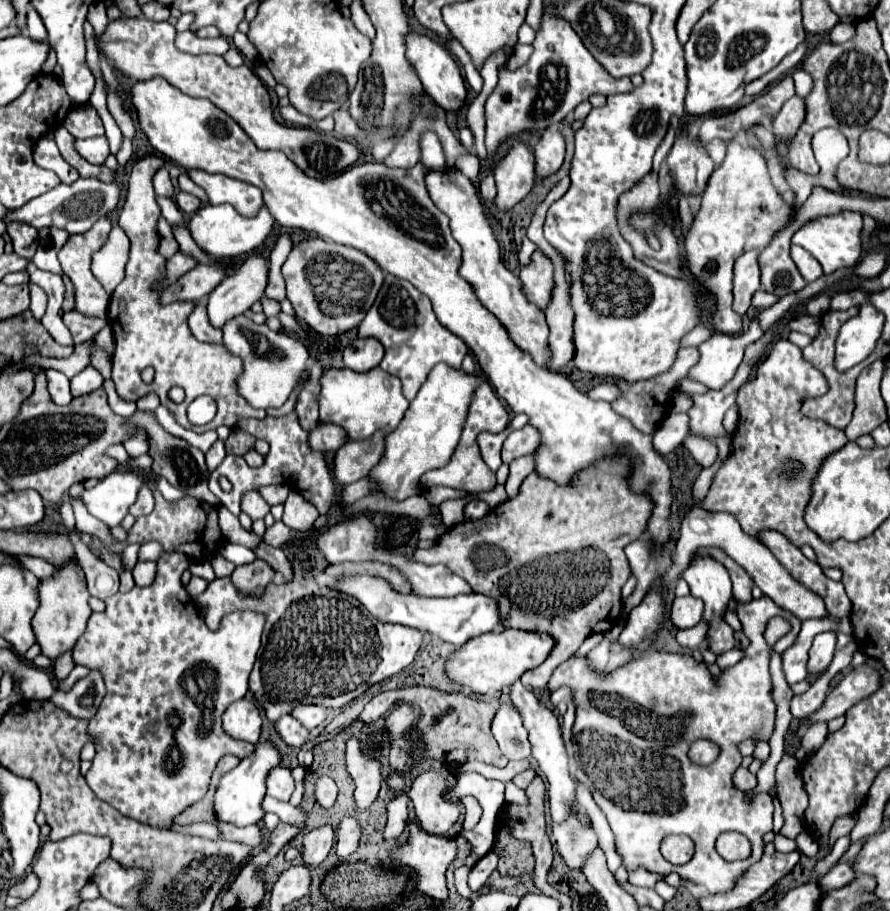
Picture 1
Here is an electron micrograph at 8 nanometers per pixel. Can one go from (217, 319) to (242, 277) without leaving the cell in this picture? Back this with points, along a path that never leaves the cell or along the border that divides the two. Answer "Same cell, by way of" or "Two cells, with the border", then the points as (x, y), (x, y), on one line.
Same cell, by way of (234, 291)

